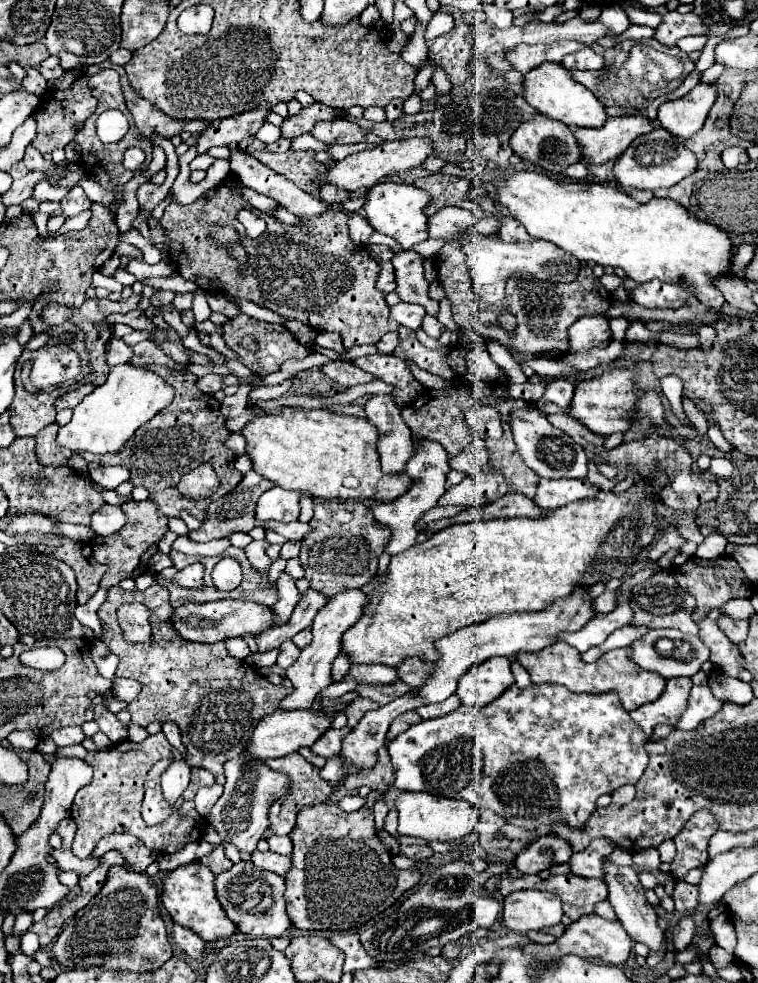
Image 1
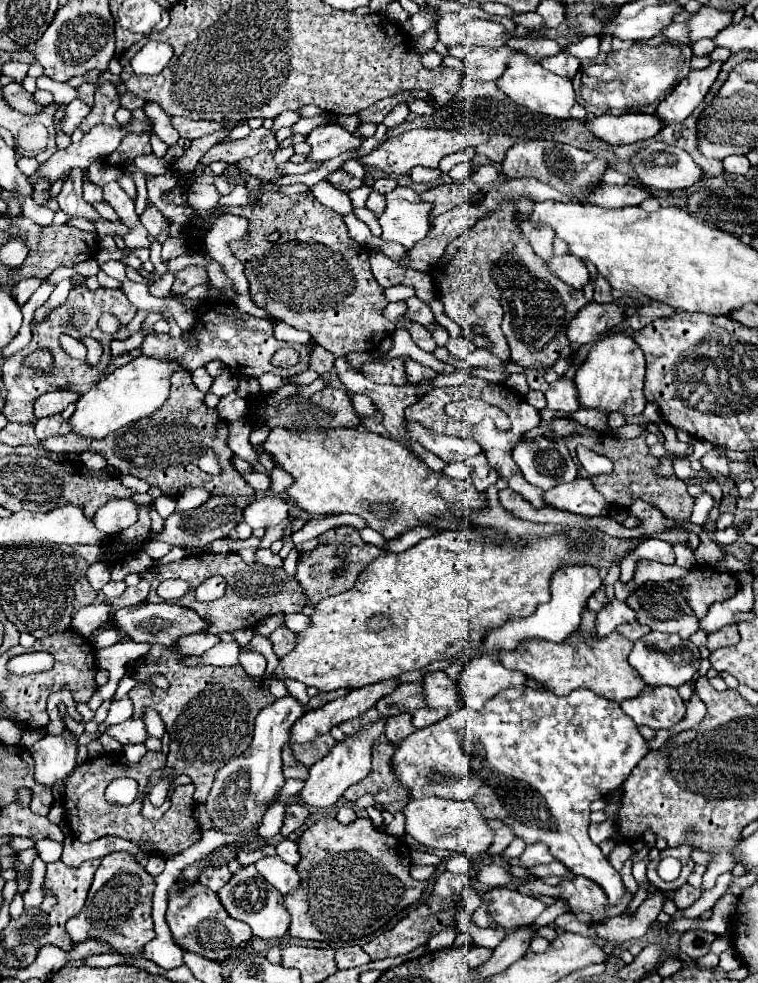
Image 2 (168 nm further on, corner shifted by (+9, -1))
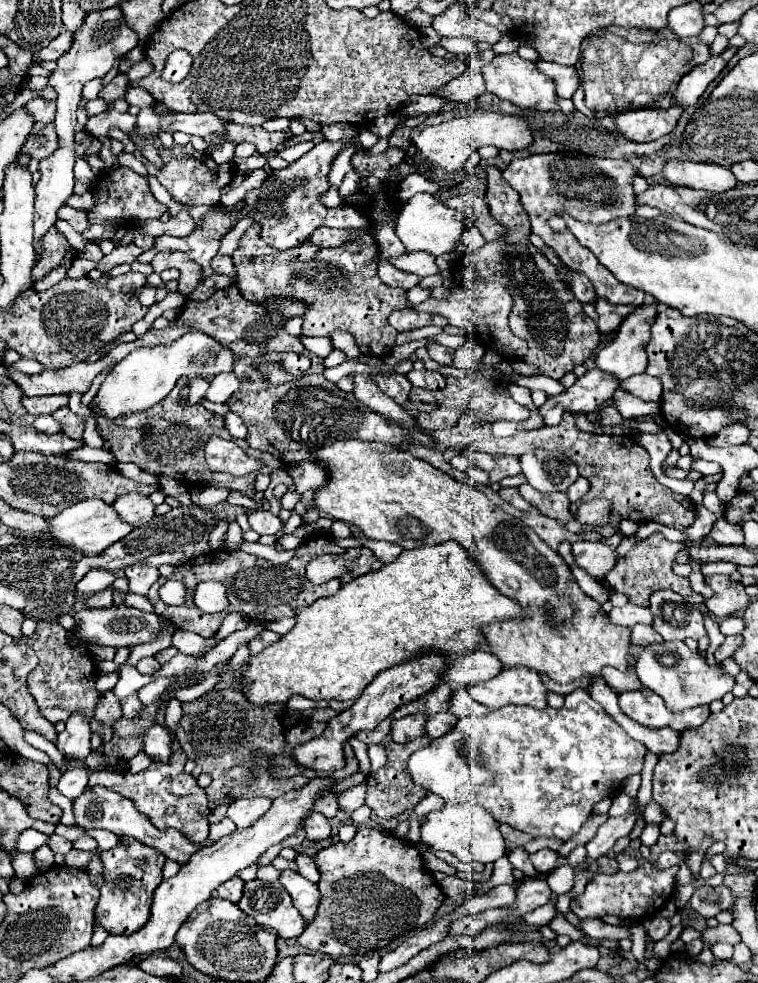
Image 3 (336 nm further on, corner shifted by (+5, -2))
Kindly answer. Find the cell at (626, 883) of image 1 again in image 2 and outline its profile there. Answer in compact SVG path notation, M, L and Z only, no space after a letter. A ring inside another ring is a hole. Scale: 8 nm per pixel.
M511 688L493 696L481 710L461 706L441 722L415 730L395 748L391 766L397 782L409 790L411 798L441 796L447 800L473 800L485 818L505 822L525 844L547 844L555 860L563 862L573 874L599 884L605 890L609 904L615 906L627 890L621 874L609 864L607 856L587 834L589 804L605 798L611 790L621 788L647 752L647 740L617 702L601 698L591 690L573 690L569 696L555 696L549 690Z

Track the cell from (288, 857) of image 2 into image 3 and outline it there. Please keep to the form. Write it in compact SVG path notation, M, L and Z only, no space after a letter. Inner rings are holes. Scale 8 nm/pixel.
M297 855L297 865L299 865L299 873L305 877L305 879L309 879L309 881L313 881L313 883L319 883L319 879L321 879L321 873L319 873L319 869L317 869L317 865L315 865L315 861L311 859L311 857L307 857L307 855Z

